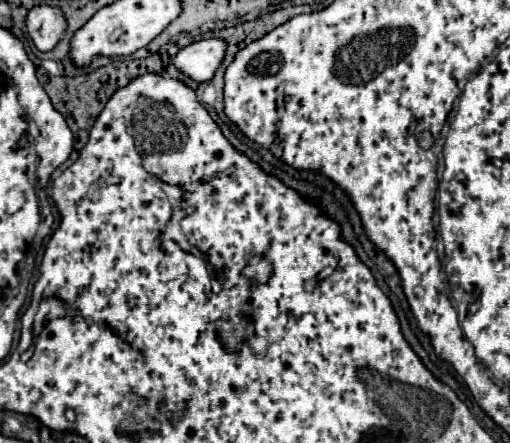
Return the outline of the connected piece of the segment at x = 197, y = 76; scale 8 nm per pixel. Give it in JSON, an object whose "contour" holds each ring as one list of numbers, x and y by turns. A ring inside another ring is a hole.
{"contour":[[210,38,210,40,192,42,190,46,182,48,172,62,176,70,190,76,192,80,208,82,212,80,216,68,220,66,224,52,226,52,226,42]]}

